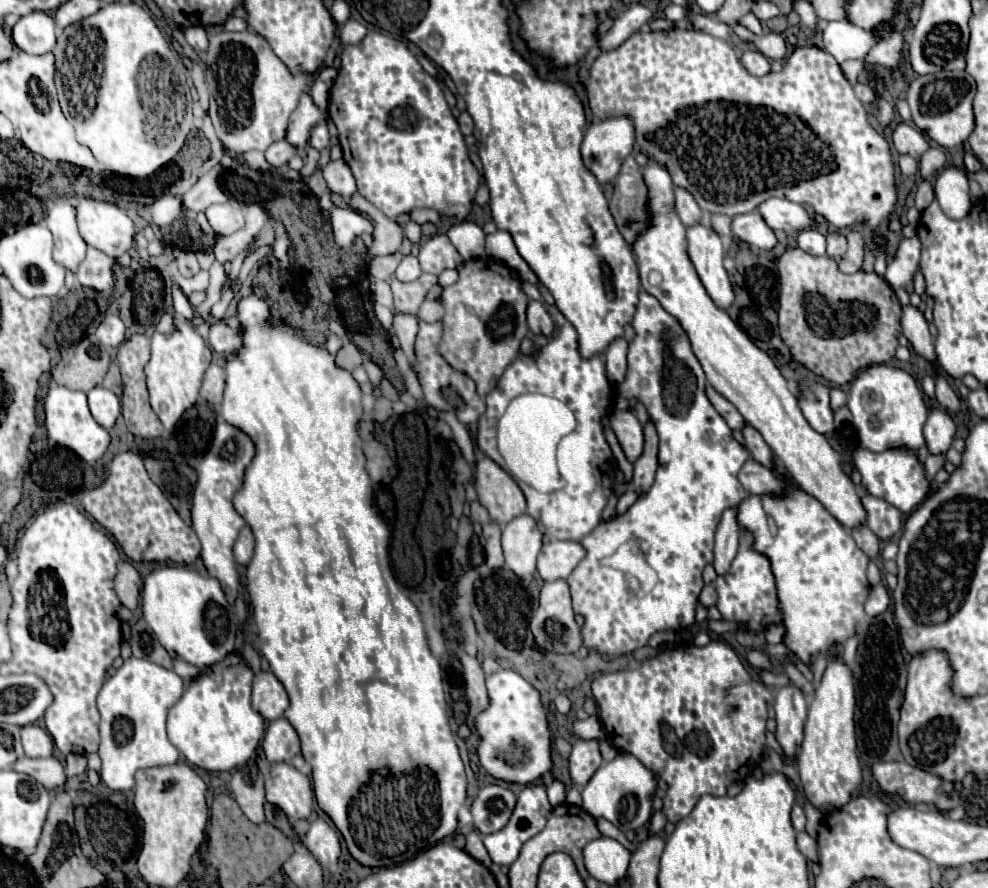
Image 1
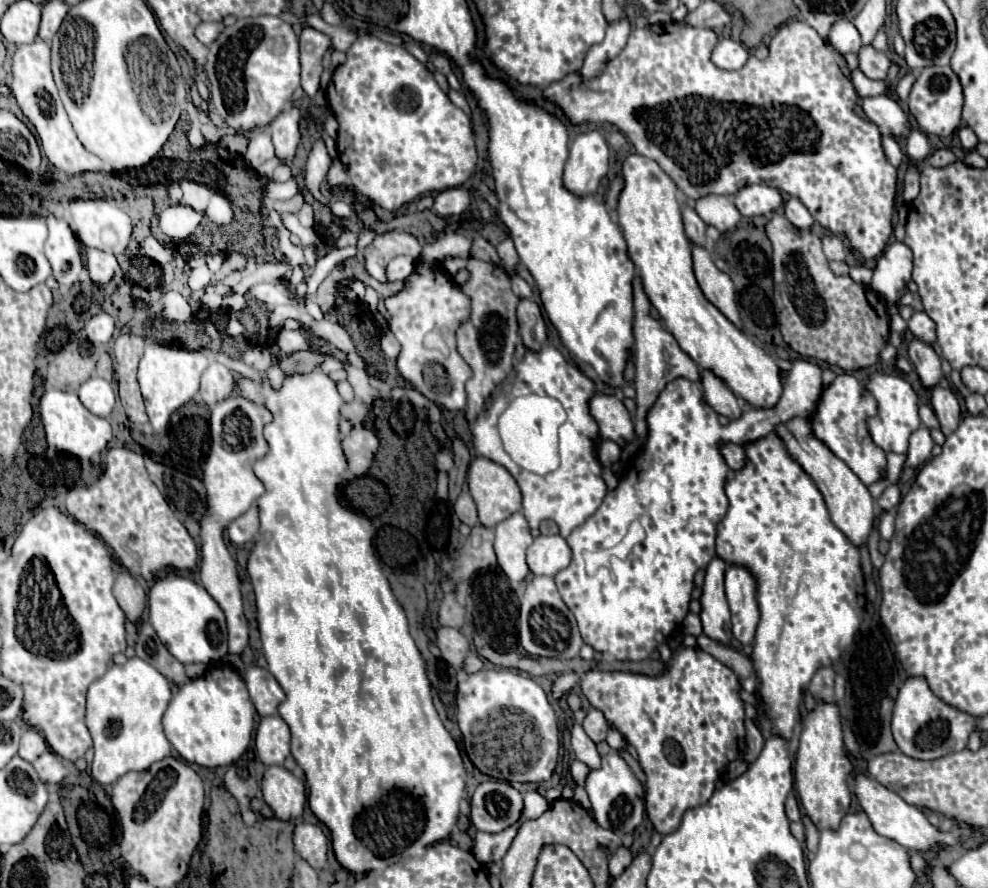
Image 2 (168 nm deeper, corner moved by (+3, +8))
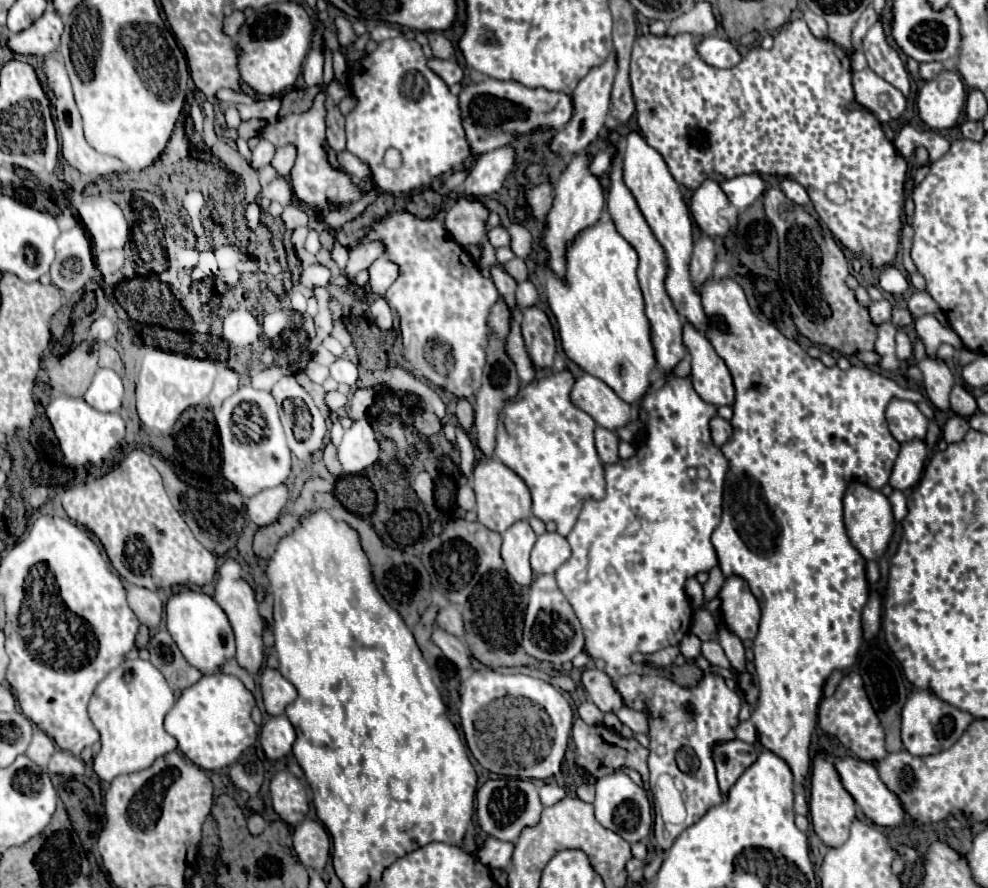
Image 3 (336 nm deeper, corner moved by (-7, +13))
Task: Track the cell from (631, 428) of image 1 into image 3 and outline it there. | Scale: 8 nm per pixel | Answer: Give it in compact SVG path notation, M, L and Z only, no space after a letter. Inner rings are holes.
M583 374L577 378L571 400L575 402L575 406L591 414L599 426L611 432L629 424L631 404L621 400L603 380L591 374Z

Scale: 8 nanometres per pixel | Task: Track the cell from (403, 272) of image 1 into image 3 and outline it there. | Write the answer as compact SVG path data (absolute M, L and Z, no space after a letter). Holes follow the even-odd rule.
M387 256L383 258L377 258L371 268L369 268L369 276L371 276L371 282L369 282L369 288L377 294L385 294L385 290L397 280L399 276L399 266L395 262L391 262Z

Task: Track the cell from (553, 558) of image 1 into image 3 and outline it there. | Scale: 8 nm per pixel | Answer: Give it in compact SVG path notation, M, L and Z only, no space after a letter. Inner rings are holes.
M545 532L537 538L531 552L531 568L535 574L553 574L571 556L571 546L565 536Z

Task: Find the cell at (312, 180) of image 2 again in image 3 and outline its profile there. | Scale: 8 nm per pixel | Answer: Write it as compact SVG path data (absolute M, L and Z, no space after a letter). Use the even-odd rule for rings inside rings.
M339 152L339 164L343 166L343 170L347 170L351 174L351 178L355 180L367 180L367 166L363 166L363 162L359 162L359 158L355 158L351 152Z

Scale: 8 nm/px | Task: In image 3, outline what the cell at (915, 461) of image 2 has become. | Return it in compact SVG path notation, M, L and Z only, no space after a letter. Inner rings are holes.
M911 440L907 444L901 444L901 452L899 452L899 458L895 460L895 466L893 466L893 488L895 490L907 490L907 488L913 488L919 478L921 478L921 472L923 472L923 466L925 466L925 458L927 458L927 444L925 440Z

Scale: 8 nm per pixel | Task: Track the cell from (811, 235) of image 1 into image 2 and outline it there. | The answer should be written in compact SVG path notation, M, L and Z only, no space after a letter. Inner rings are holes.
M789 197L785 201L783 213L797 229L811 229L811 225L813 225L813 217L809 215L807 207L797 197Z

